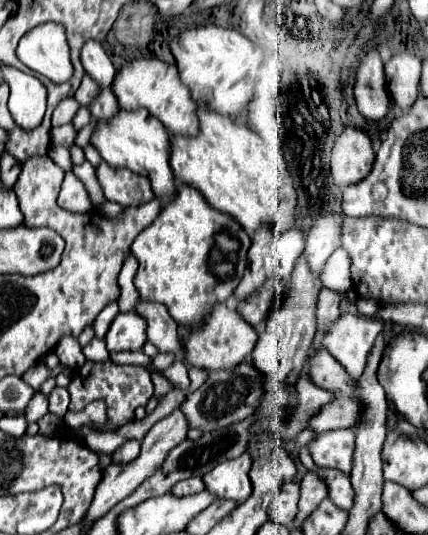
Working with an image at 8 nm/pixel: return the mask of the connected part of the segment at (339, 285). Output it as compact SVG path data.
M336 249L334 255L328 257L325 267L320 273L320 279L322 279L322 285L328 289L340 289L340 291L352 289L350 258L344 249Z

